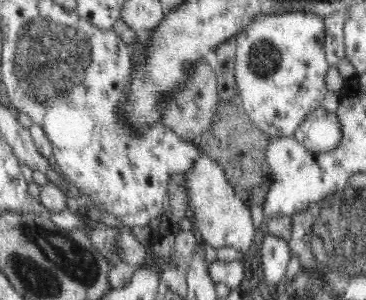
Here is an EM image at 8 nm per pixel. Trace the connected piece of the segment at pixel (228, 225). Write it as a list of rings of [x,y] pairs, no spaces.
[[[201,150],[186,177],[186,198],[188,198],[189,212],[196,222],[197,231],[200,232],[204,243],[216,249],[227,247],[236,255],[240,253],[244,255],[250,249],[256,233],[250,210],[236,197],[232,185],[225,177],[223,167],[214,159],[204,155]]]

